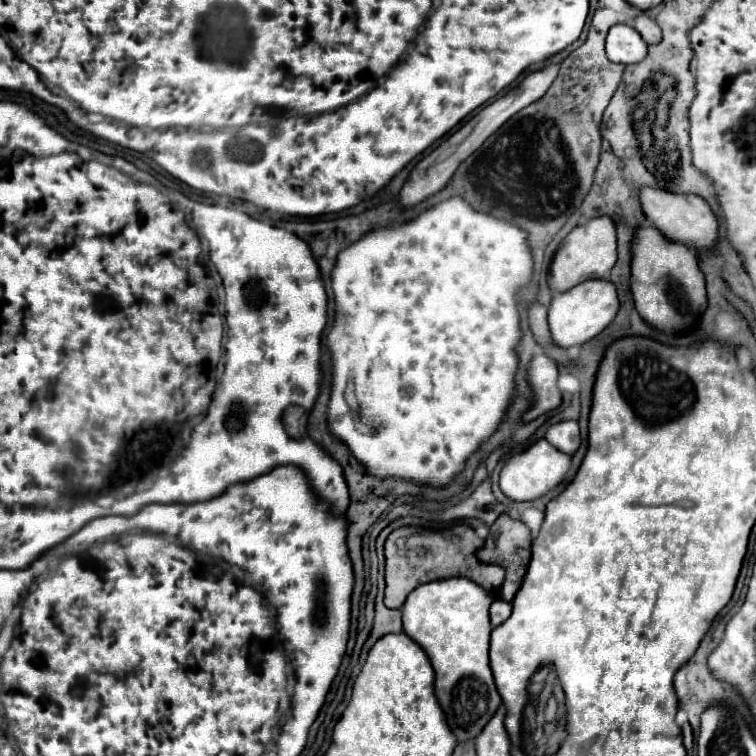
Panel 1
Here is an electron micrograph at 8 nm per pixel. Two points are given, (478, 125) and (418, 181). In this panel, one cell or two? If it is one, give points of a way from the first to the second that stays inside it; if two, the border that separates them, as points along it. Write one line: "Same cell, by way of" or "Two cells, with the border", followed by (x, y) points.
Same cell, by way of (470, 139), (446, 164)

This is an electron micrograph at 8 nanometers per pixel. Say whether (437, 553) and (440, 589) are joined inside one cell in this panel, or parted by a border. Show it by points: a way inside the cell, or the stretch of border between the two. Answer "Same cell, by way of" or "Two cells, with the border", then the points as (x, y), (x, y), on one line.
Two cells, with the border (401, 609), (406, 602), (407, 596), (415, 588), (435, 580), (454, 577), (469, 578), (469, 580), (481, 586), (490, 595), (497, 596)

